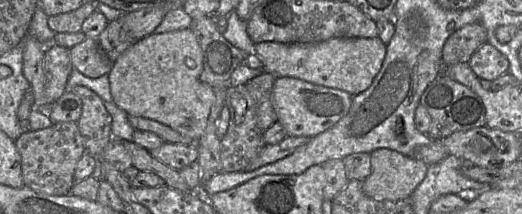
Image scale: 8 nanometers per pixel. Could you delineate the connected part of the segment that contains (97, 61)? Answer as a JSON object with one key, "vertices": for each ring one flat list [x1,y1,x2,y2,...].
{"vertices":[[97,39,85,41,69,49,73,68,89,78,108,75,113,62,100,49]]}

